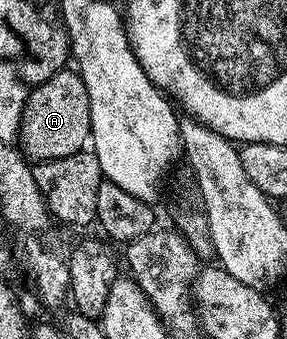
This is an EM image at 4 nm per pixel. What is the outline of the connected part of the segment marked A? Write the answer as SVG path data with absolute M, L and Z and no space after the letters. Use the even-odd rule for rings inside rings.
M64 69L53 73L44 83L30 88L27 104L23 106L23 120L19 125L18 142L28 160L42 161L69 157L88 146L91 133L91 110L85 81L77 81L78 70Z

